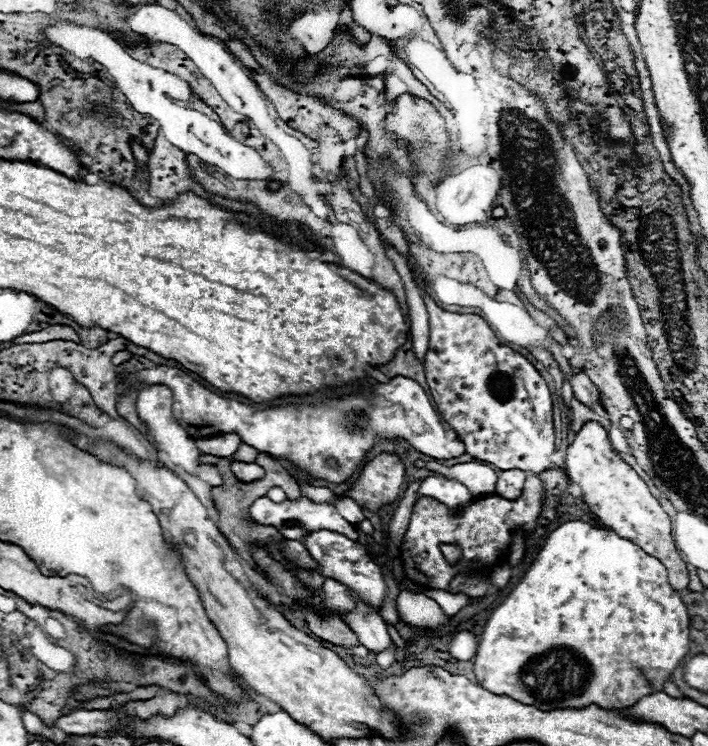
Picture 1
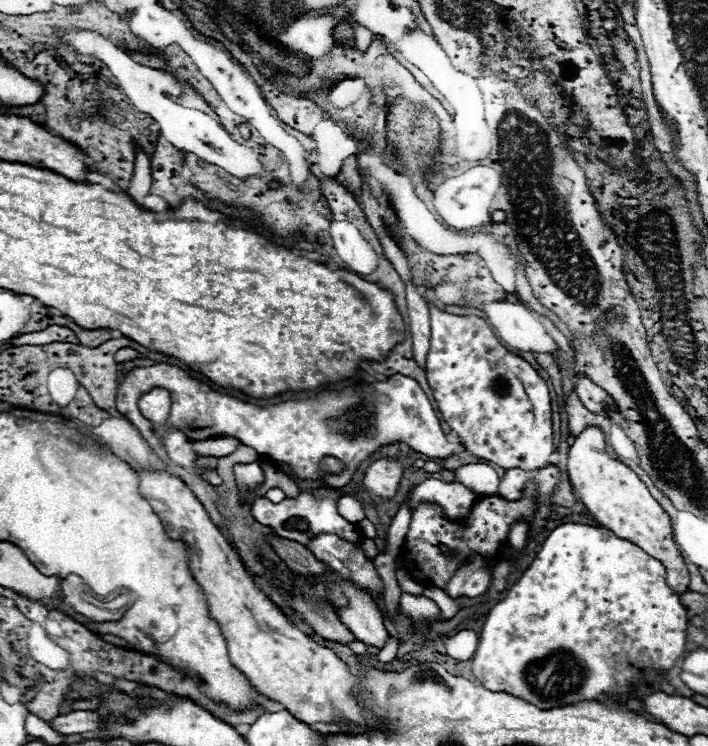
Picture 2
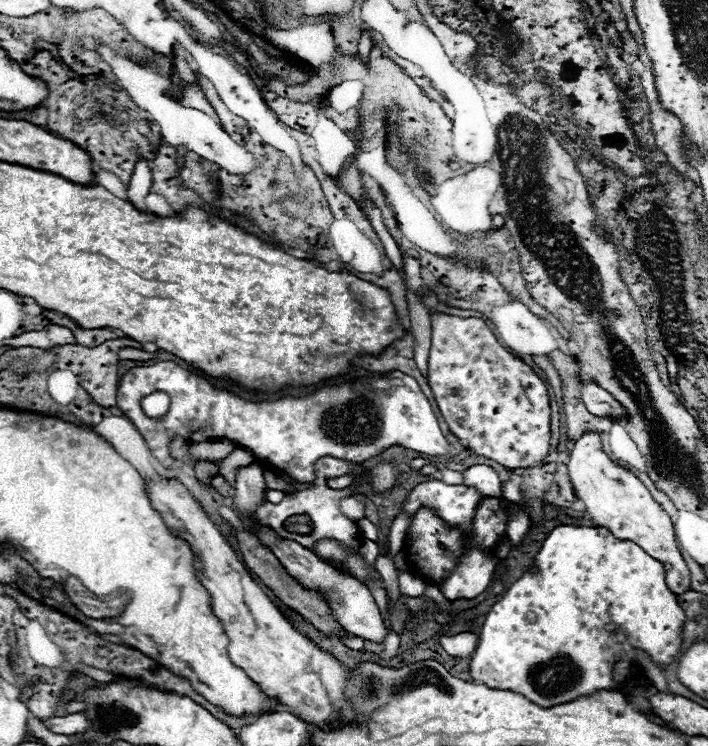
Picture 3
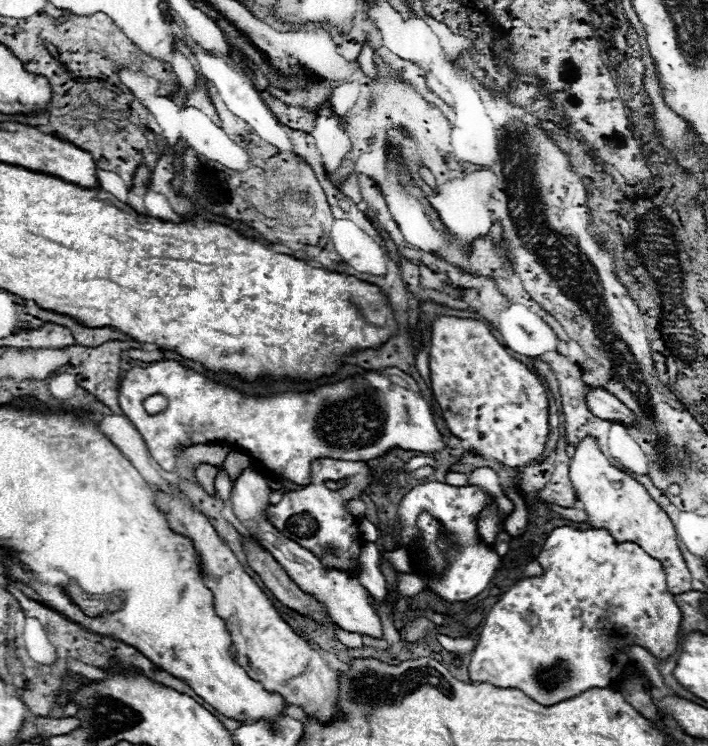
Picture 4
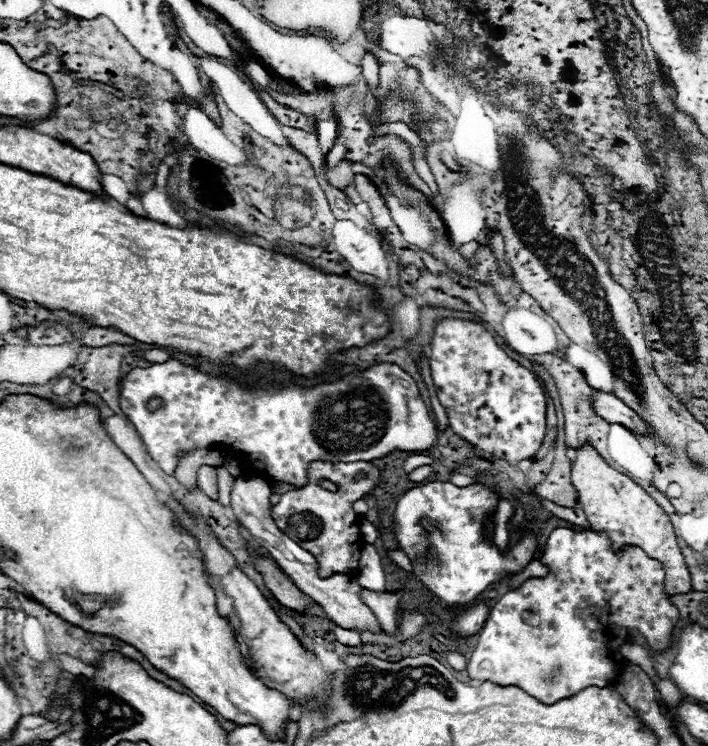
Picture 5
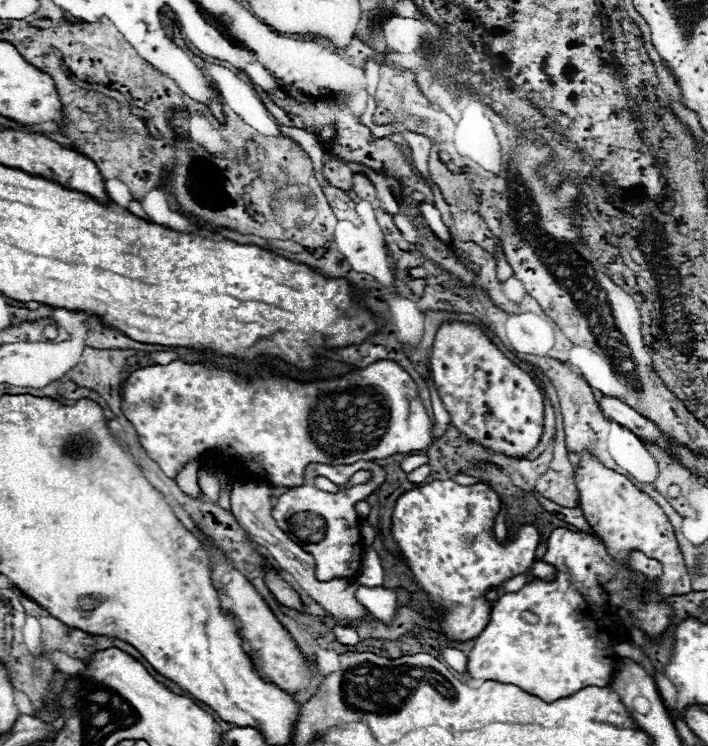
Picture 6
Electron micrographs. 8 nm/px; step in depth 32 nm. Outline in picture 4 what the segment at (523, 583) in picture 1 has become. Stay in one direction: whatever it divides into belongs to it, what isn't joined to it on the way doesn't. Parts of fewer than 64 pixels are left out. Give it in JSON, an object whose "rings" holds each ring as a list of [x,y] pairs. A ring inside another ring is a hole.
{"rings":[[[560,526],[560,528],[552,530],[552,534],[548,536],[548,540],[546,540],[546,544],[544,544],[544,548],[542,548],[542,552],[538,554],[536,560],[544,568],[544,574],[534,576],[534,578],[524,578],[518,584],[514,584],[488,612],[488,616],[484,620],[484,626],[480,630],[480,636],[478,636],[476,648],[470,654],[468,672],[470,672],[472,680],[492,682],[494,686],[500,686],[500,688],[518,688],[524,694],[528,694],[532,700],[536,700],[544,706],[552,706],[556,702],[568,700],[568,698],[588,690],[588,688],[614,688],[616,682],[620,682],[620,674],[624,674],[624,670],[630,666],[630,664],[618,664],[620,658],[624,658],[622,650],[626,646],[632,646],[632,644],[644,646],[656,658],[666,658],[668,654],[672,654],[676,650],[676,646],[678,646],[678,628],[680,628],[680,620],[682,620],[680,608],[676,606],[674,596],[666,590],[666,576],[664,576],[662,564],[658,560],[654,560],[652,556],[648,556],[644,550],[640,550],[640,546],[636,546],[632,542],[616,544],[614,538],[606,530],[594,530],[594,528],[580,530],[580,528]]]}

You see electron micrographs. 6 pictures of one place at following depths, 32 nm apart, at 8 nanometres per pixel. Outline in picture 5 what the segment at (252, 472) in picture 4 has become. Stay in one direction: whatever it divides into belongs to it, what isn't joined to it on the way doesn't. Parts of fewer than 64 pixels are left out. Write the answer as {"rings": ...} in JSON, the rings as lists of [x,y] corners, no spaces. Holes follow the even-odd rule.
{"rings":[[[254,474],[236,478],[234,486],[232,486],[232,512],[236,516],[236,520],[240,522],[240,526],[250,534],[250,538],[268,550],[268,554],[274,558],[274,562],[292,578],[292,582],[304,592],[308,594],[314,602],[318,602],[324,612],[328,614],[328,618],[332,618],[338,626],[342,628],[350,628],[350,630],[378,630],[378,620],[372,614],[372,610],[360,600],[360,590],[362,586],[358,584],[356,578],[344,578],[344,574],[334,574],[332,578],[318,578],[318,564],[316,558],[306,552],[304,548],[300,548],[294,540],[290,540],[272,520],[270,516],[270,494],[272,488],[270,484]]]}

